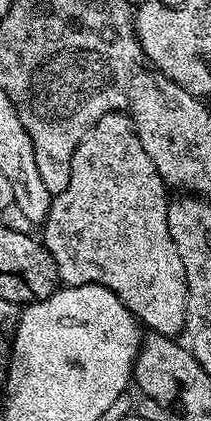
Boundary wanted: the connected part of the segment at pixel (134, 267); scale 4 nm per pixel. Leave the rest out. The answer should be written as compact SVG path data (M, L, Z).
M98 129L89 131L74 150L68 189L51 198L48 217L40 227L40 238L48 253L52 253L52 261L56 261L58 278L63 284L72 287L85 283L100 285L116 293L143 328L155 335L181 336L188 310L188 285L184 261L180 261L176 241L172 241L168 229L168 188L156 165L152 165L152 157L144 153L144 145L140 145L133 129L127 130L126 139L111 147L100 132Z

